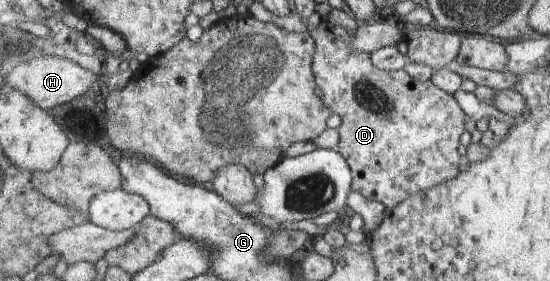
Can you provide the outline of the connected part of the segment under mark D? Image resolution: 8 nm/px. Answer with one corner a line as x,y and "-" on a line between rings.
323,18
321,23
310,32
317,46
317,52
313,59
313,72
314,75
317,76
317,86
322,91
323,101
333,113
337,114
342,119
342,123
338,128
339,134
341,135
338,150
346,158
346,161
349,161
353,169
354,190
363,193
367,198
385,203
388,211
391,211
397,205
400,205
407,197
415,193
420,193
421,191
426,191
445,181
450,181
458,177
459,173
462,173
462,155
465,153
465,149
462,146
462,133
464,133
464,129
466,129
466,127
464,127
464,125
466,125
466,113
464,113
464,109
462,109
462,106
458,103
457,98
453,94
440,89
431,79
423,82
413,78
405,69
398,71
381,70
378,66
374,65
371,53
364,53
362,50
353,46
352,32
339,24
331,24
326,18

